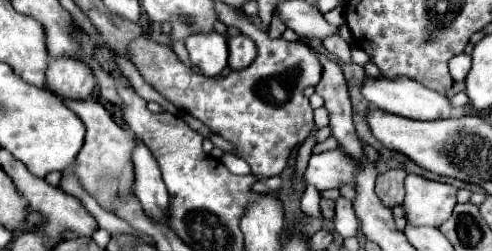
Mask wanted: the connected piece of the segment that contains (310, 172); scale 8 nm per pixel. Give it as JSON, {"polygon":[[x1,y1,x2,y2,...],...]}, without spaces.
{"polygon":[[341,149,325,151,311,155,307,171,305,171,305,181,313,183,319,191,323,189,339,189,343,185,353,185,357,179,357,169,353,169,353,163]]}

